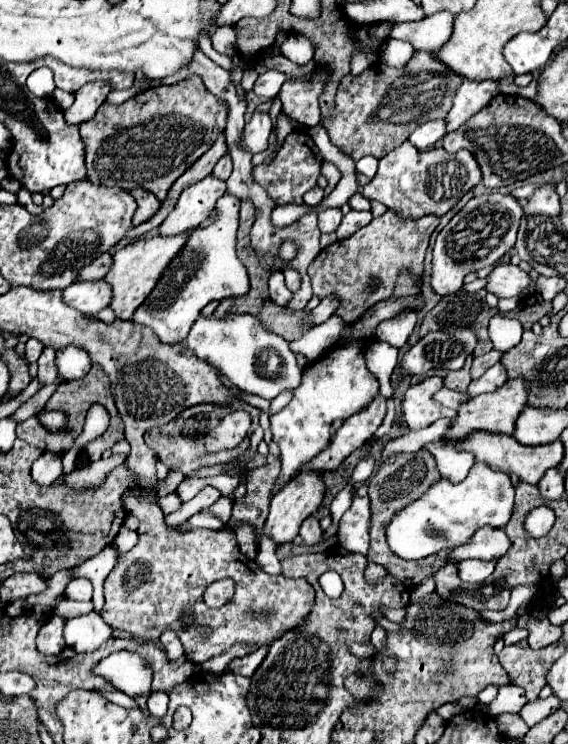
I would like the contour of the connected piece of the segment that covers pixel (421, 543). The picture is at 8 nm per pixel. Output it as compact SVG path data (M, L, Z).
M475 462L467 478L453 484L447 478L439 478L429 490L423 492L413 504L407 504L385 526L389 550L405 560L421 560L441 550L467 544L475 530L483 526L505 528L513 514L515 488L509 476L501 470L493 470L485 462Z

